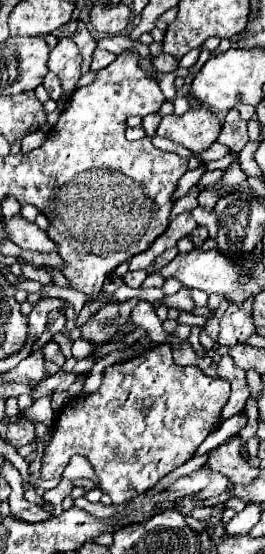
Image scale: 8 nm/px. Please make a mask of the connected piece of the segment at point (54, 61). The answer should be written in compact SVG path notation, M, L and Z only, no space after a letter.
M61 38L59 44L51 50L49 70L61 78L65 96L73 92L73 88L77 86L77 80L81 78L79 66L81 66L81 52L77 44L71 38Z

